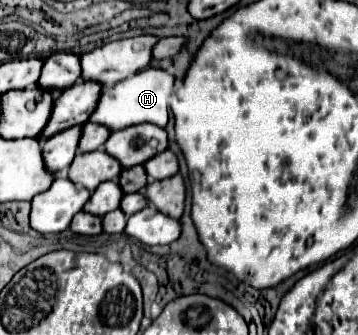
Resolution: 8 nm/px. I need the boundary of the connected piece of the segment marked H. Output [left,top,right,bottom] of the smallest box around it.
[91,68,173,132]

